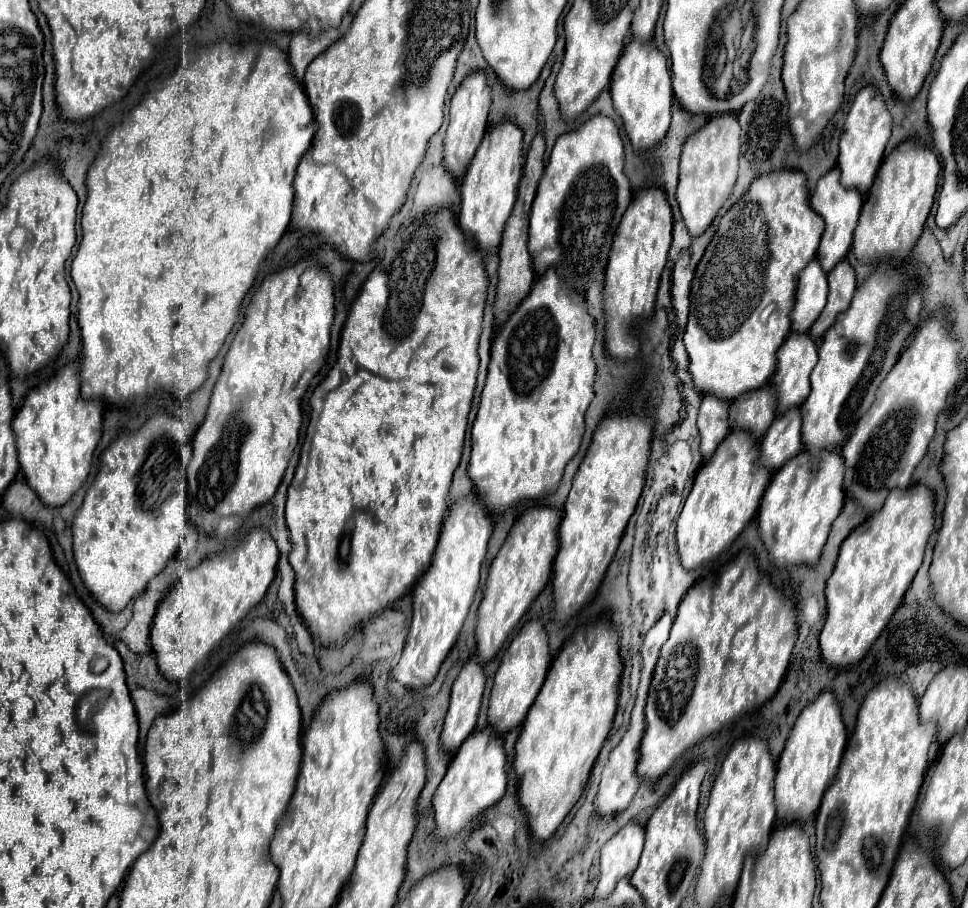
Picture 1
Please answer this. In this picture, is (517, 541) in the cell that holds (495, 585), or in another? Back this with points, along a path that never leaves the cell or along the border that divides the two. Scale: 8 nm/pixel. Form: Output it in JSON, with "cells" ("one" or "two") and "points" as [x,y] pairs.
{"cells":"one","points":[[502,558]]}

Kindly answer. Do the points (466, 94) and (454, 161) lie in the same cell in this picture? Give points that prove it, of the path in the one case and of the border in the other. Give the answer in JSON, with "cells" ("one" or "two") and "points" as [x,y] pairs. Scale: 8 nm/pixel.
{"cells":"one","points":[[451,159]]}

